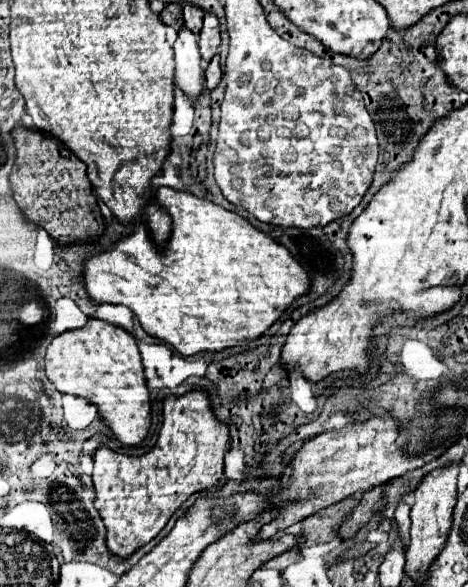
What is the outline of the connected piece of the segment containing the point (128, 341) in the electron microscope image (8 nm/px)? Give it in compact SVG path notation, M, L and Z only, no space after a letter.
M91 317L85 327L53 337L45 353L45 373L57 391L95 403L103 421L125 445L137 445L149 431L149 391L143 379L137 339L125 329Z

